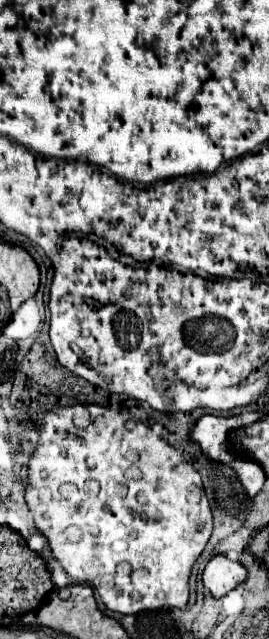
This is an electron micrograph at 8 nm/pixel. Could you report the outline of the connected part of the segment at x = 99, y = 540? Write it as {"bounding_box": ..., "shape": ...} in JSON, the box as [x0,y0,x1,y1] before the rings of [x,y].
{"bounding_box":[24,405,212,615],"shape":[[[72,405],[72,407],[54,407],[44,413],[44,419],[40,423],[40,439],[36,449],[32,451],[32,457],[28,461],[28,485],[24,489],[24,501],[28,509],[34,515],[34,529],[42,533],[48,539],[50,551],[56,559],[56,563],[74,579],[74,581],[86,581],[92,583],[106,605],[106,609],[122,613],[122,615],[134,615],[138,611],[146,609],[158,609],[158,607],[186,607],[188,603],[188,579],[192,565],[196,563],[198,555],[204,551],[210,535],[212,535],[212,511],[208,497],[204,493],[202,481],[198,471],[182,459],[178,449],[168,445],[162,437],[156,437],[152,429],[140,421],[134,421],[130,413],[114,411],[100,405]]]}

